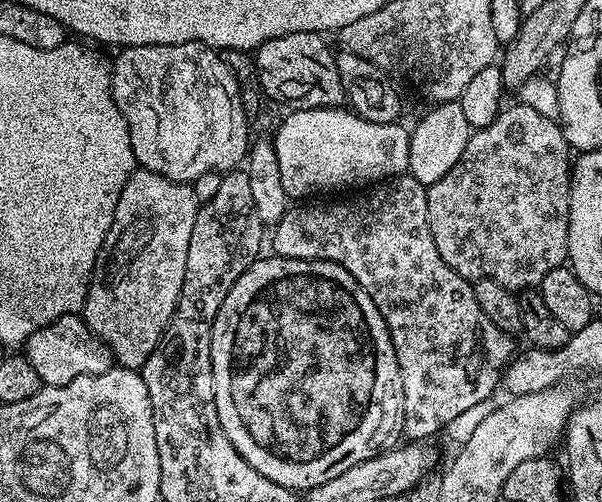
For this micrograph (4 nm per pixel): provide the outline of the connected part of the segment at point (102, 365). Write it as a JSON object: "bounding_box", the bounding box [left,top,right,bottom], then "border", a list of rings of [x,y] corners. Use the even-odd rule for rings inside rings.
{"bounding_box":[23,315,114,388],"border":[[[80,315],[60,316],[55,322],[35,330],[23,345],[23,354],[35,366],[42,385],[54,388],[63,386],[80,376],[103,374],[114,367],[113,352],[85,325]]]}

